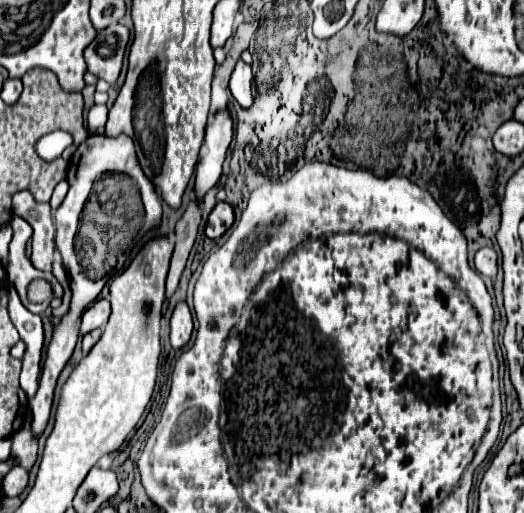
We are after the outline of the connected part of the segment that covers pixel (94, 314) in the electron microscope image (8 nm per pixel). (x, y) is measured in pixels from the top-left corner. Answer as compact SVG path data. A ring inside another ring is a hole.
M98 299L92 307L88 307L82 315L82 325L80 325L80 333L86 335L92 329L100 329L106 325L110 317L110 303L106 299Z

